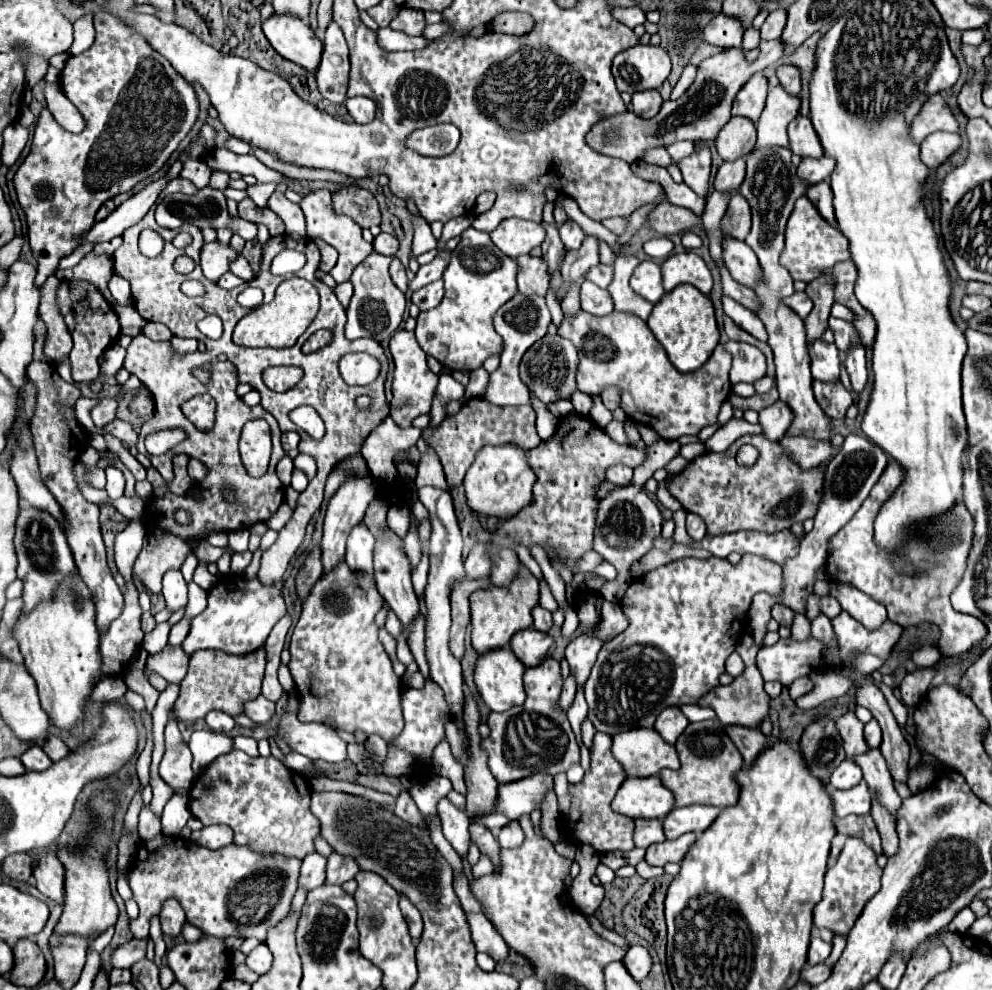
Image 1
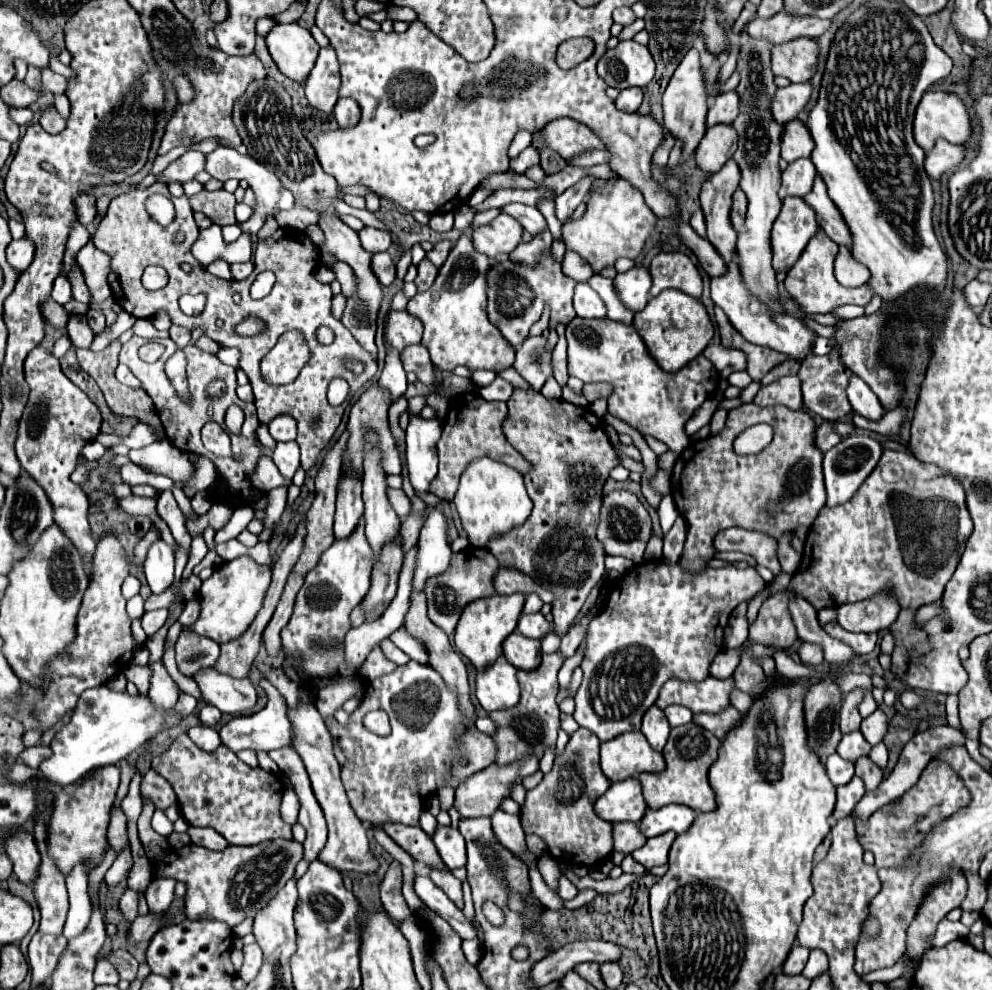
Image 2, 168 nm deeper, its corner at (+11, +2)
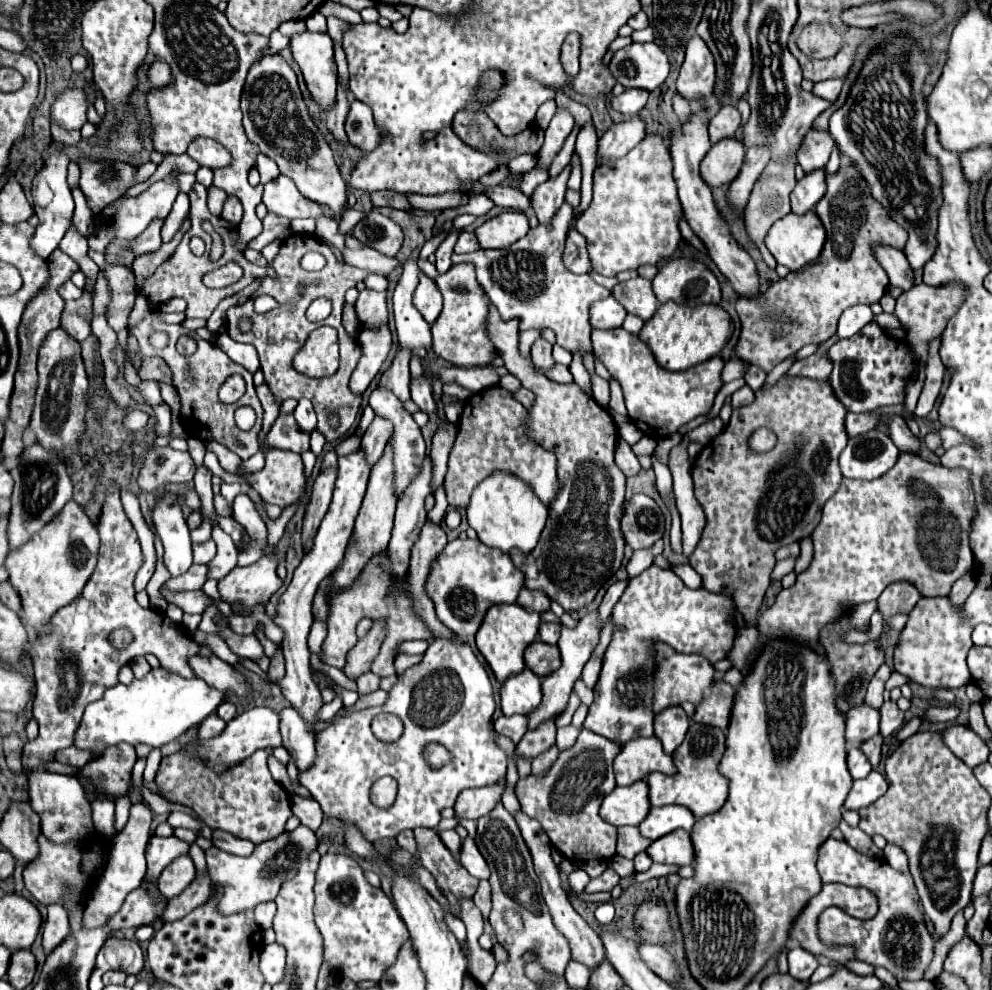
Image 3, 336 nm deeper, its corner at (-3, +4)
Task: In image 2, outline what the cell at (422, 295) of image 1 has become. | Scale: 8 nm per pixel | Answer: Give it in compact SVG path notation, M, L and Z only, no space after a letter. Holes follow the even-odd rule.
M422 260L418 264L418 276L414 280L418 292L426 292L432 286L432 282L436 280L436 274L438 274L438 268L434 264L430 264L428 260Z

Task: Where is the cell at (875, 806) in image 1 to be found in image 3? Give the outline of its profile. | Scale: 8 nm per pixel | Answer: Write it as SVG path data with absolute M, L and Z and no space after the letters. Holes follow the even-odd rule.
M880 734L872 736L872 740L866 740L860 748L862 748L862 752L868 756L870 764L876 768L878 762L880 762L880 756L882 756L882 736L880 736Z

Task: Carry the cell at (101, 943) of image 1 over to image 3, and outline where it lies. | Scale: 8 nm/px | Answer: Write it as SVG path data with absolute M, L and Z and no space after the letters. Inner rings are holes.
M124 794L120 798L116 798L116 832L120 832L128 820L128 810L132 806L130 794Z

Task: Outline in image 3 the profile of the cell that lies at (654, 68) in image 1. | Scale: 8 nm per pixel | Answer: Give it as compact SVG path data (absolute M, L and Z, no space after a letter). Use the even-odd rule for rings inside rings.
M654 42L630 44L614 52L608 70L624 88L652 92L668 76L668 56Z

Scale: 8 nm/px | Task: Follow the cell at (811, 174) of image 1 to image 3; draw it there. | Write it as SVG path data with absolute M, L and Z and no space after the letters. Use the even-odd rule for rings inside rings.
M816 170L816 172L806 174L790 194L792 212L794 214L810 212L818 204L818 200L824 196L824 192L826 192L826 174L824 174L824 170Z

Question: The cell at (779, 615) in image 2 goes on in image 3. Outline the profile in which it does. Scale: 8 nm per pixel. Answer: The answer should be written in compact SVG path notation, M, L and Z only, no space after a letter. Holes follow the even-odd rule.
M904 452L894 468L880 478L868 482L842 478L836 494L824 504L822 520L812 534L812 562L796 576L796 584L788 590L782 590L774 606L760 616L758 630L770 638L790 634L806 644L812 644L812 640L818 642L818 632L838 614L860 602L876 600L888 584L900 580L914 584L922 596L948 596L950 586L966 574L966 568L972 570L974 566L968 552L968 524L972 522L972 512L974 492L970 474L964 470L934 466L914 454Z

